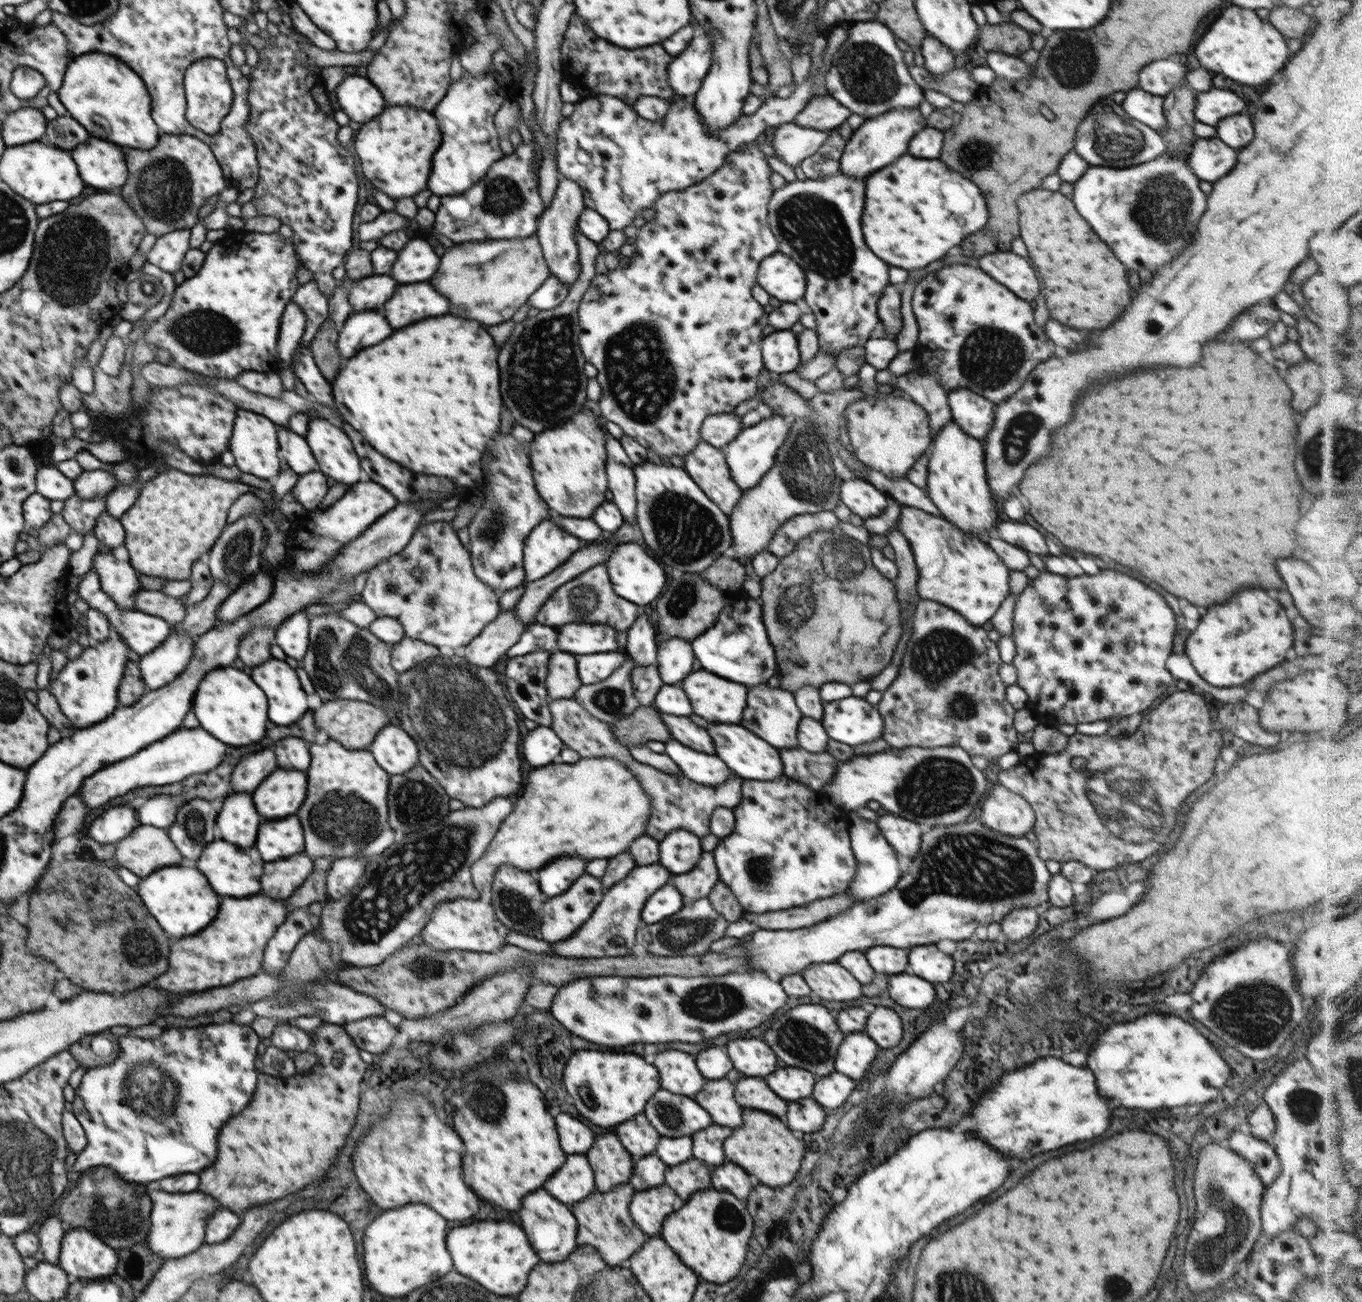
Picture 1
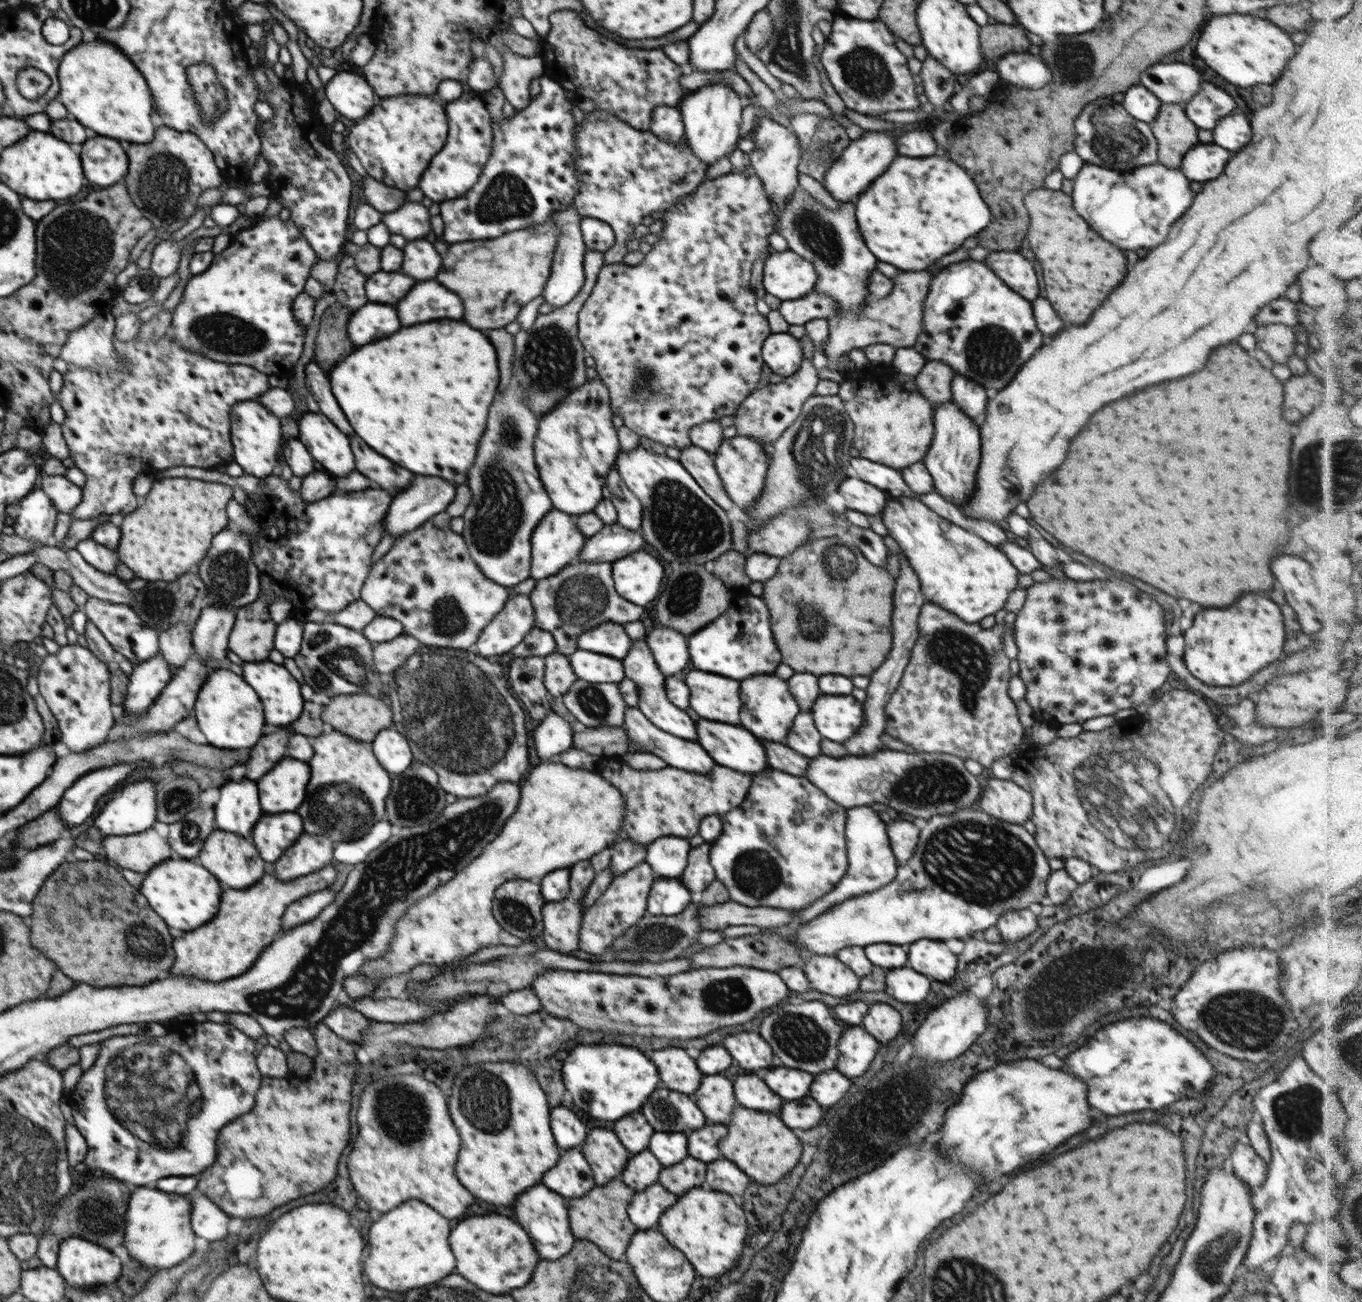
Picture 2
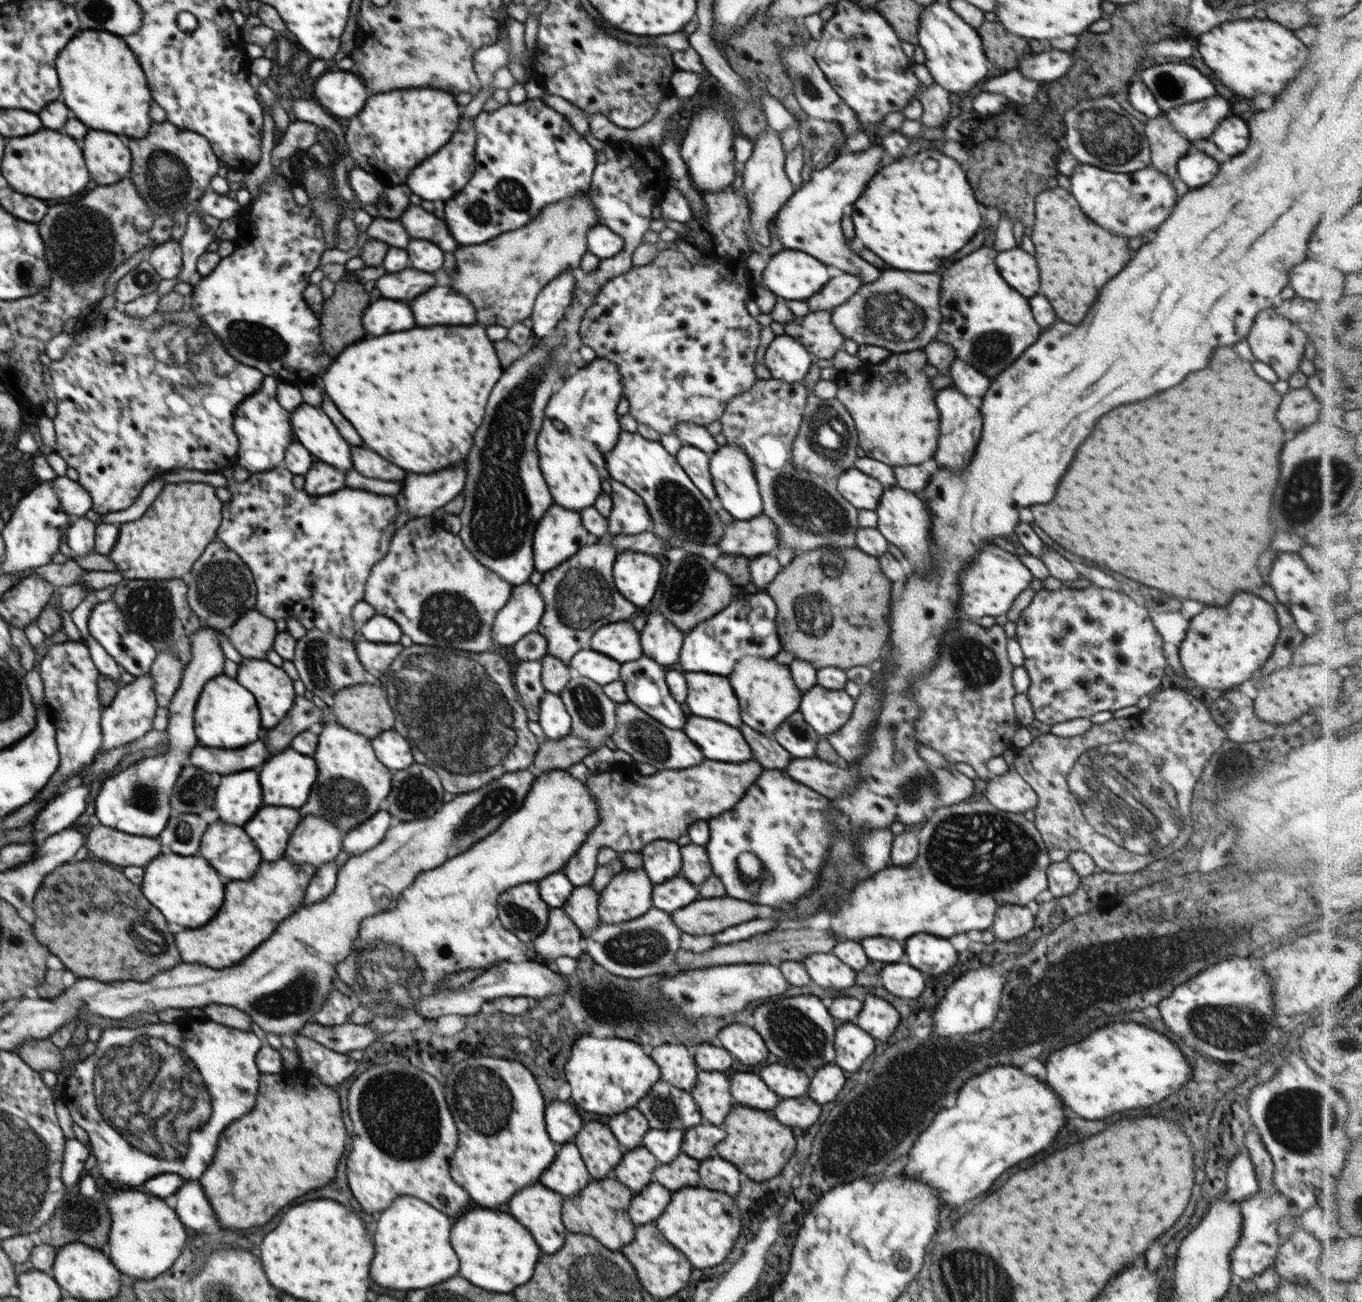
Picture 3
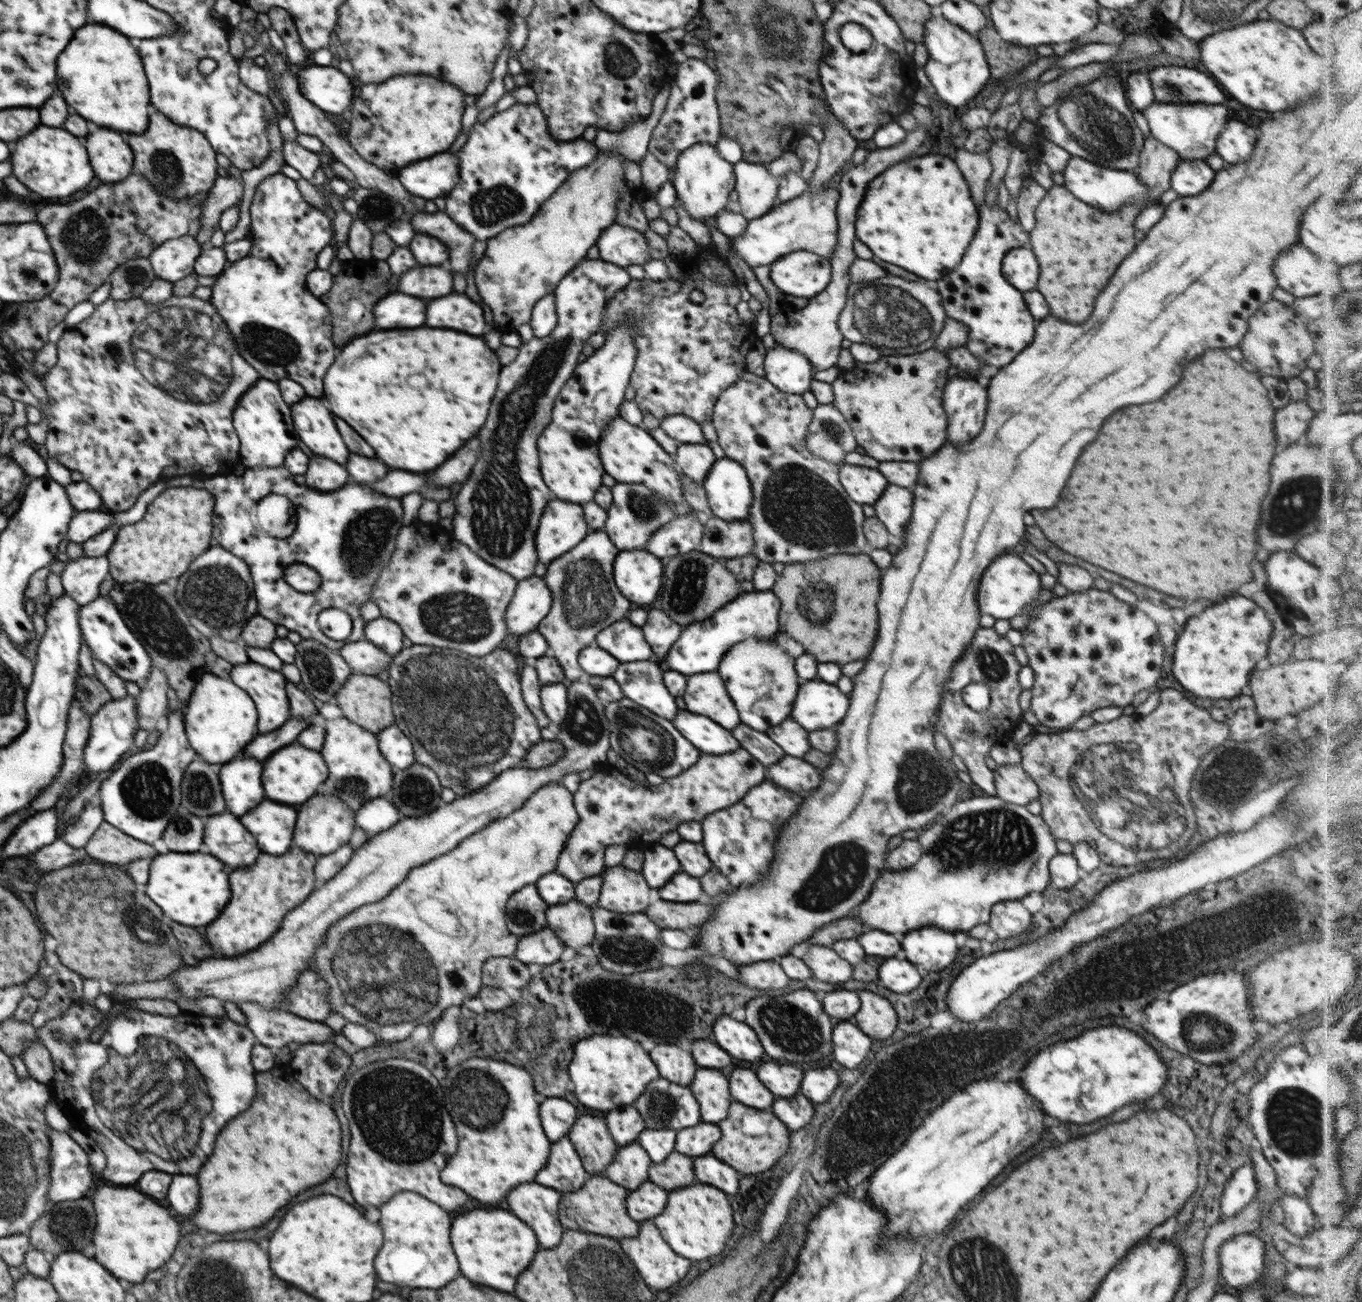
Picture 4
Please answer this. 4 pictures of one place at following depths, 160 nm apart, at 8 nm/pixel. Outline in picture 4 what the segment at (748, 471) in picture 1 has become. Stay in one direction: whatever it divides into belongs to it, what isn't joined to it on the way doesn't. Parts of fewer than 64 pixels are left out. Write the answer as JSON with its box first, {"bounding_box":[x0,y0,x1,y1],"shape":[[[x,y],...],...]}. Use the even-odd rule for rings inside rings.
{"bounding_box":[703,458,753,522],"shape":[[[718,458],[703,482],[713,514],[726,522],[749,517],[753,490],[747,472],[730,458]]]}

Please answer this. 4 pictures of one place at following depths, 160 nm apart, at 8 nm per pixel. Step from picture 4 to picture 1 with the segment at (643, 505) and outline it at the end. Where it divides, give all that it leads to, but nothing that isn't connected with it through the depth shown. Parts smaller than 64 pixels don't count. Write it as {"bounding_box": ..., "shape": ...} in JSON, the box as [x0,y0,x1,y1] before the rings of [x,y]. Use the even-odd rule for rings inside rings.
{"bounding_box":[605,433,637,525],"shape":[[[609,433],[605,434],[605,448],[607,487],[613,492],[613,501],[624,517],[623,522],[634,525],[637,522],[636,477],[633,471],[635,465],[626,455],[619,439]]]}

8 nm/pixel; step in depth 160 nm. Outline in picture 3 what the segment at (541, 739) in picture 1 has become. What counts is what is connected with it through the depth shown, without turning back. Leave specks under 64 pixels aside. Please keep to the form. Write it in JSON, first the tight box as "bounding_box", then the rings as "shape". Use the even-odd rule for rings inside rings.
{"bounding_box":[537,692,571,740],"shape":[[[547,692],[544,695],[537,721],[547,739],[560,740],[571,734],[571,716],[558,694]]]}

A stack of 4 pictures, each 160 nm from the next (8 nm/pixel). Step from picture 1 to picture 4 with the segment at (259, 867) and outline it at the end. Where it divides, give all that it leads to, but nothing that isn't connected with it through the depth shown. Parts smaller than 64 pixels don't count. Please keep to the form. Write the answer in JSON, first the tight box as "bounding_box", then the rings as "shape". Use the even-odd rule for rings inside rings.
{"bounding_box":[204,814,260,870],"shape":[[[232,814],[210,816],[204,828],[204,846],[210,854],[221,860],[230,870],[252,866],[260,850],[254,836]]]}

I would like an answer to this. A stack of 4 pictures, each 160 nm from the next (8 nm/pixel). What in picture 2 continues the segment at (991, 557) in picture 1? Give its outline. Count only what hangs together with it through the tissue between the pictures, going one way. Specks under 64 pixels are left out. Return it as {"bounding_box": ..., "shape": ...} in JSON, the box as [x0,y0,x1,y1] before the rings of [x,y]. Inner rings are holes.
{"bounding_box":[881,496,1021,624],"shape":[[[917,496],[889,497],[881,515],[889,536],[898,542],[930,603],[950,610],[970,624],[979,623],[982,618],[1005,608],[1008,596],[1017,589],[1021,572],[997,546],[972,531],[952,525]]]}

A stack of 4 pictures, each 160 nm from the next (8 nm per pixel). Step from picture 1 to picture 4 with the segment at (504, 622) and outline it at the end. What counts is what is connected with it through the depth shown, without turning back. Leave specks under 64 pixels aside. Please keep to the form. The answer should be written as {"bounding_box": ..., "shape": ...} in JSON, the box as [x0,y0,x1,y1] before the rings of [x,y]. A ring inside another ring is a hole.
{"bounding_box":[503,575,552,637],"shape":[[[532,575],[519,581],[503,616],[508,632],[520,637],[523,634],[536,631],[540,621],[549,613],[552,601],[551,590],[544,582],[543,577]]]}

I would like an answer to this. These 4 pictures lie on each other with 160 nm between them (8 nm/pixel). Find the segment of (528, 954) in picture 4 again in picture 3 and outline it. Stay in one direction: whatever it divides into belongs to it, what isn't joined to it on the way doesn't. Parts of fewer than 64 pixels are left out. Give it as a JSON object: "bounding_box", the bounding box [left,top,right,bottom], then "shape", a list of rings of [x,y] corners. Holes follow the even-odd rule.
{"bounding_box":[529,908,584,960],"shape":[[[550,908],[546,928],[529,943],[530,952],[540,954],[545,960],[554,960],[560,956],[578,959],[584,952],[580,947],[580,940],[580,929],[564,910]]]}

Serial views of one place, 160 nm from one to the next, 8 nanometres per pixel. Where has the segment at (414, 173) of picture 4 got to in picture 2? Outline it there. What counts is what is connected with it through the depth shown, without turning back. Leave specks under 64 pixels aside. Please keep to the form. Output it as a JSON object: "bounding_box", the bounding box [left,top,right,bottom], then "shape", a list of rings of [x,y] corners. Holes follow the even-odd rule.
{"bounding_box":[418,92,493,200],"shape":[[[463,92],[459,99],[444,103],[448,121],[447,141],[444,150],[432,158],[428,170],[422,174],[418,188],[432,200],[450,200],[468,193],[481,175],[484,165],[493,152],[493,124],[486,108],[484,93]]]}

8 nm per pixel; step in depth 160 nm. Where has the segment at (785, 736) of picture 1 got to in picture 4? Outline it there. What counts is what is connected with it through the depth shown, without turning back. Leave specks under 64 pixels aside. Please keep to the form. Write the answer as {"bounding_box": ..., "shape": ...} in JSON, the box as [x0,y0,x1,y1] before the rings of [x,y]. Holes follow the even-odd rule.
{"bounding_box":[717,637,800,732],"shape":[[[776,637],[771,638],[771,640],[747,638],[735,644],[729,650],[730,652],[725,654],[726,658],[722,658],[717,674],[722,676],[732,702],[734,702],[737,710],[740,710],[740,720],[742,720],[742,723],[750,726],[750,728],[754,728],[754,730],[765,732],[770,726],[778,726],[778,724],[784,722],[788,716],[791,716],[791,710],[799,689],[798,684],[800,684],[795,670],[795,658],[792,658],[792,656],[780,649]]]}

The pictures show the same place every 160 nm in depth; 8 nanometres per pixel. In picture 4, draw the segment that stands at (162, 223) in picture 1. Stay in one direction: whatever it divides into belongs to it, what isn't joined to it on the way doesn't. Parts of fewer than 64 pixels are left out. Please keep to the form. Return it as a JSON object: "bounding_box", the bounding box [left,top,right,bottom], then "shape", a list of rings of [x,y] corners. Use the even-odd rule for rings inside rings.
{"bounding_box":[122,114,218,200],"shape":[[[165,114],[150,116],[146,134],[122,132],[122,138],[126,138],[128,146],[134,150],[132,173],[142,175],[154,187],[154,191],[162,193],[168,199],[180,200],[198,193],[207,194],[218,176],[217,152],[204,133],[174,124]]]}

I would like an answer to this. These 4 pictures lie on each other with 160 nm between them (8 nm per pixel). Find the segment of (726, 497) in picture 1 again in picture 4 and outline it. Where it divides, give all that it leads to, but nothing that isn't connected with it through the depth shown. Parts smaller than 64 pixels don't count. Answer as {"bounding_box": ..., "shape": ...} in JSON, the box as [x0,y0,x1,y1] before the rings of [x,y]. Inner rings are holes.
{"bounding_box":[674,443,716,485],"shape":[[[681,443],[674,463],[686,476],[703,485],[706,475],[716,460],[708,443]]]}

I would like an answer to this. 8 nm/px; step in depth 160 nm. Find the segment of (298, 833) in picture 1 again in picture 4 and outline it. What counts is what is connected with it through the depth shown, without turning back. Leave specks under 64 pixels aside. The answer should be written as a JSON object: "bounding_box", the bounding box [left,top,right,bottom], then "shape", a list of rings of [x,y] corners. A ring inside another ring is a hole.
{"bounding_box":[240,802,296,856],"shape":[[[262,802],[240,822],[258,840],[258,848],[274,856],[284,854],[293,846],[296,810],[276,802]]]}

